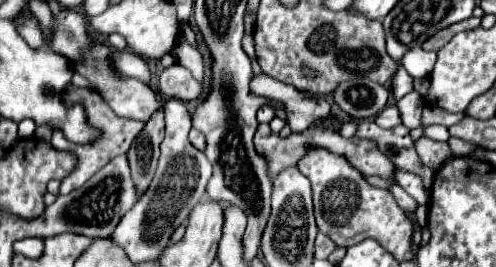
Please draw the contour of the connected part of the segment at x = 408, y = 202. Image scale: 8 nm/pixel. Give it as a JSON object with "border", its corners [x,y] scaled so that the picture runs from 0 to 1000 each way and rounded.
{"border":[[[788,689],[784,697],[784,719],[792,727],[792,742],[796,742],[796,757],[813,779],[813,787],[841,787],[841,757],[804,697],[804,689]]]}

